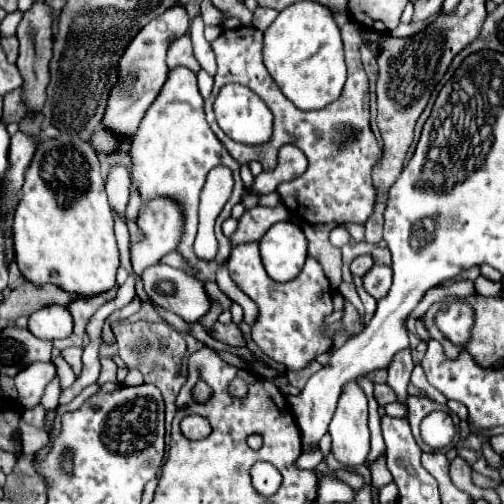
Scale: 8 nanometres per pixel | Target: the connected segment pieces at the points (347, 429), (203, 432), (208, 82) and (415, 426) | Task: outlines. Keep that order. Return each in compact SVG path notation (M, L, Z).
M348 381L344 385L338 407L336 407L336 413L330 421L328 433L332 437L332 453L340 463L344 463L346 467L356 467L356 465L362 465L366 461L368 451L370 451L368 399L366 399L366 393L360 389L360 385L356 381Z
M188 415L180 423L184 437L190 440L201 440L208 437L212 432L212 427L208 420L200 415Z
M200 71L196 77L198 77L198 87L200 87L202 97L208 99L210 97L210 91L212 91L212 85L214 85L214 79L206 71Z
M408 397L408 417L406 417L406 419L408 419L410 429L412 429L412 435L414 435L414 439L416 439L416 443L420 445L422 451L426 451L426 453L432 453L432 451L444 451L444 453L448 453L454 445L448 445L448 447L444 447L444 449L434 449L434 447L426 445L426 443L422 441L422 437L420 437L420 421L422 421L428 413L432 413L436 407L438 407L438 405L432 403L430 399Z

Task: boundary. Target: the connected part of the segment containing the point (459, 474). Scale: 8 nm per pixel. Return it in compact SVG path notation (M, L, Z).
M462 457L454 459L452 465L450 465L452 483L454 483L456 487L460 487L462 491L466 491L468 495L472 495L472 499L480 499L480 497L496 497L494 491L480 489L480 487L476 487L476 485L472 483L472 479L470 479L470 473L472 473L472 471L474 471L474 469L472 469L472 465L470 465L466 459L462 459Z

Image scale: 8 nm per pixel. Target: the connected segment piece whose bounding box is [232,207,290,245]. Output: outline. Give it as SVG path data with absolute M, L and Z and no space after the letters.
M254 207L248 209L238 223L236 233L232 235L232 243L248 243L248 241L258 241L274 223L278 221L288 221L290 211L286 207Z

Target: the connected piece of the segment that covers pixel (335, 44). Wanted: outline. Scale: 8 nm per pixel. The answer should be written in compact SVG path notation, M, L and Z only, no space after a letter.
M298 1L286 7L264 31L264 65L298 109L322 109L340 97L346 83L346 63L332 11L314 1Z

